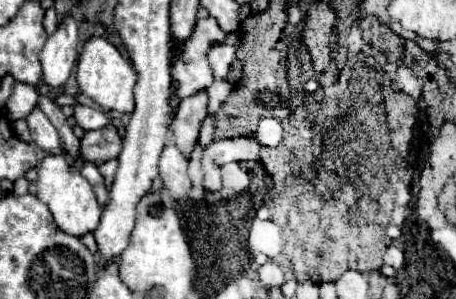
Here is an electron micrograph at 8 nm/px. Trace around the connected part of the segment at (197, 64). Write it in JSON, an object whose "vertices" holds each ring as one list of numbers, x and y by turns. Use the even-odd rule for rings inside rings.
{"vertices":[[215,17,197,21,191,39,183,43,179,57,171,61,171,75,179,83,179,89,175,91,179,99,207,91,213,85,213,71,207,63,207,51,211,45,225,39,227,33,219,27]]}

